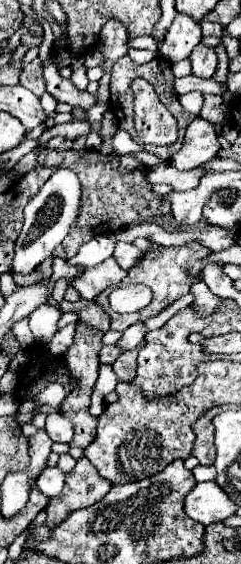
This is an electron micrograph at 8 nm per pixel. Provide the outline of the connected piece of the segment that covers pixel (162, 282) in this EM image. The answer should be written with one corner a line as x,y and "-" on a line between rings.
153,243
153,245
155,245
153,251
145,253
143,259
129,271
129,275
127,275
127,279
125,279
125,281
139,281
139,283
151,287
151,291
153,291
153,301
151,301
145,309
141,309
141,311
137,311
137,313
133,313
133,315
121,315
121,313
111,311
109,299
107,299
109,293
111,293
109,289
103,291
103,295
99,295
99,297
95,299
97,305
101,305
101,307
109,313
109,317
111,317
111,329
125,331
131,323
137,323
137,321
145,321
145,319
149,319
149,317
155,317
155,315
161,313
165,307
169,307
171,303
175,303
179,297
187,295
189,289
191,289
191,285
197,281
197,277
191,279
191,277
187,275
187,269
181,269
183,263
185,263
187,267
191,267
193,263
201,261
203,257
207,257
207,255
211,253
209,249
205,249
205,247
199,245
199,243
189,243
189,245
183,245
183,247
161,247
161,245
157,245
157,243

